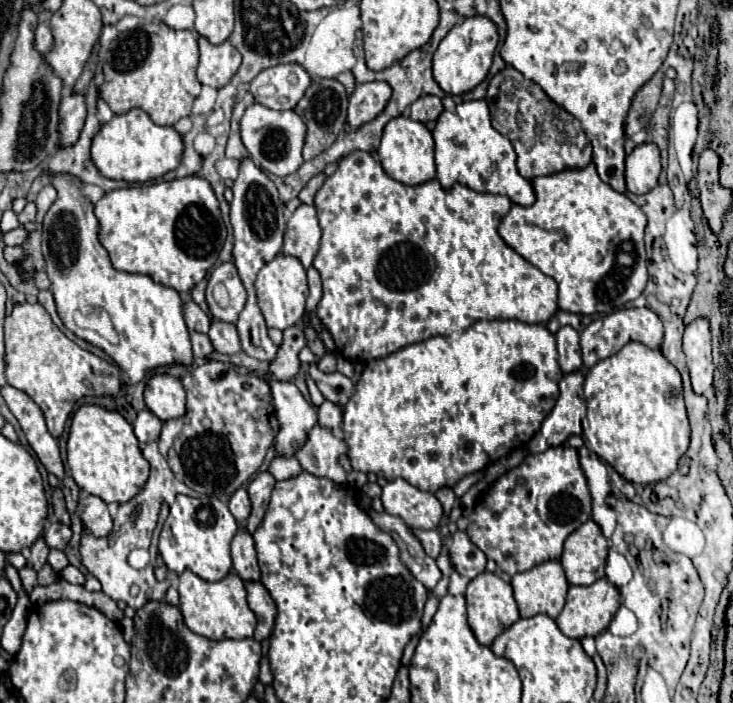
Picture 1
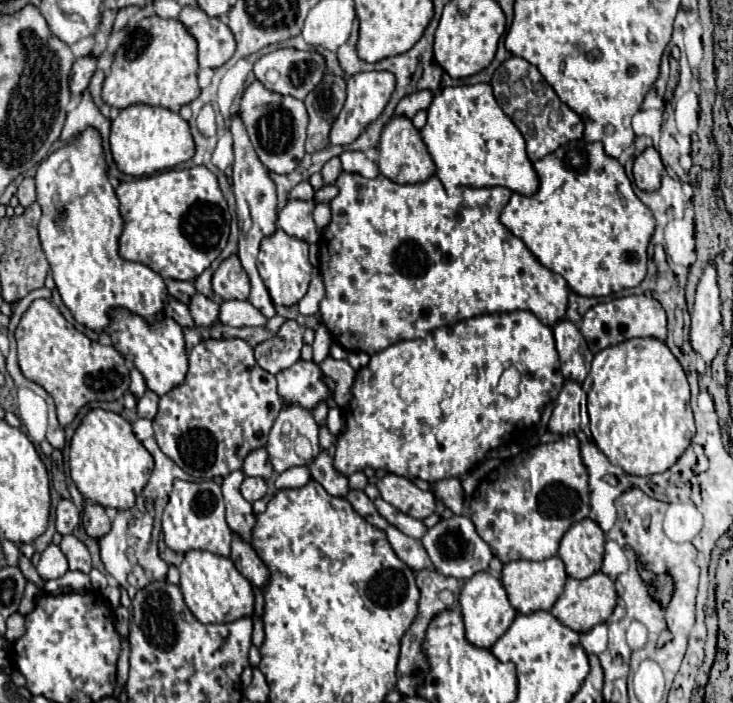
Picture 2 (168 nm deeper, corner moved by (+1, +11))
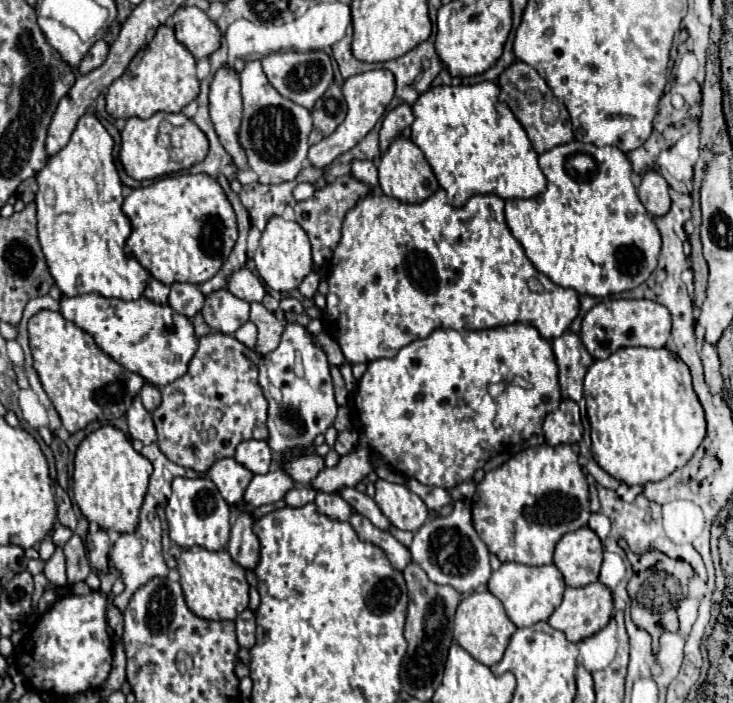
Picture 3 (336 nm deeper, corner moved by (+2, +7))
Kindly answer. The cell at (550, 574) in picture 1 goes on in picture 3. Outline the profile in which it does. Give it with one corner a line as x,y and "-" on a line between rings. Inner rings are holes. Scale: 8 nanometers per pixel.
503,562
501,568
493,570
493,574
487,582
487,590
495,598
501,600
501,604
505,606
505,612
511,618
511,622
517,628
521,628
521,626
533,626
541,620
549,620
553,610
563,600
565,582
563,582
561,572
553,564
527,566
527,564
519,564
519,562

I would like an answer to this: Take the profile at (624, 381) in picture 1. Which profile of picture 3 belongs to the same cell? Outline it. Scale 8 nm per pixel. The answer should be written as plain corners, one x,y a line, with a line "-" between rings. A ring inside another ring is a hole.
619,348
605,360
595,360
585,374
585,402
591,422
591,452
597,464
625,484
659,482
685,466
707,434
705,410
693,390
687,364
667,348

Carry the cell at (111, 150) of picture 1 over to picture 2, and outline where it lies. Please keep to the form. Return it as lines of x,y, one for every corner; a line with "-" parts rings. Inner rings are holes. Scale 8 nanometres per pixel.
132,104
120,110
118,118
110,124
110,152
120,172
130,176
150,176
190,160
194,154
194,140
188,122
176,112
150,104

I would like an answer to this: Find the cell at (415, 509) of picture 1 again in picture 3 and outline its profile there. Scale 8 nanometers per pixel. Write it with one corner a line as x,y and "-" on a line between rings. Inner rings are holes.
377,480
375,502
381,508
381,512
387,516
387,520
399,530
415,532
425,524
429,516
425,502
403,484

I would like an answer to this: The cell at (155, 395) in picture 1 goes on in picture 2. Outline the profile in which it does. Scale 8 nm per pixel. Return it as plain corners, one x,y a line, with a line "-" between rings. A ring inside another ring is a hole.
114,310
112,312
112,324
106,330
112,338
114,348
142,372
148,390
156,392
158,396
168,394
172,388
180,386
186,376
188,368
188,356
184,350
184,332
174,324
174,320
164,318
158,324
148,324
140,316
134,316
126,310

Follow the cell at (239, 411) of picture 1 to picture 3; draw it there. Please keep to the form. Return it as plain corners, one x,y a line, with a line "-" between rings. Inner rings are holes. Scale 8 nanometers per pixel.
213,332
199,338
199,348
189,362
187,374
161,388
163,402
157,410
153,410
159,448
171,462
205,474
213,460
233,456
241,440
265,440
265,396
257,384
257,364
259,354
241,344
235,336

